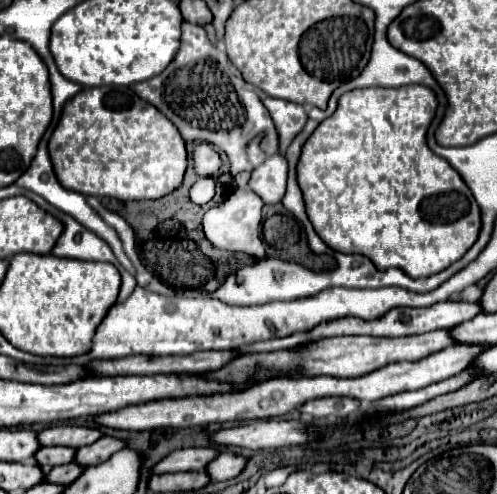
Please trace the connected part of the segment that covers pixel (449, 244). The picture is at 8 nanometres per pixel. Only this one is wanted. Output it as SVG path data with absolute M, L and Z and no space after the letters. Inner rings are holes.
M400 86L400 88L360 88L360 90L350 90L340 96L336 112L322 120L318 128L312 132L312 136L304 142L304 150L300 152L300 160L296 166L296 180L304 196L304 206L306 214L316 230L316 234L326 242L336 252L346 252L346 254L362 254L372 260L372 264L378 270L390 270L390 268L400 268L404 274L410 278L426 278L432 276L434 272L444 270L446 266L454 264L460 260L466 250L476 242L478 232L480 232L480 208L470 192L470 188L464 184L460 174L440 156L436 156L428 146L426 146L426 130L430 126L430 120L434 118L436 112L436 96L430 88L426 86Z

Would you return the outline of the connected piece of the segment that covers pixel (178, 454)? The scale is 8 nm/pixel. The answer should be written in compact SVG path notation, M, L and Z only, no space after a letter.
M188 448L188 450L174 450L158 464L150 468L152 474L166 474L166 472L202 472L206 462L218 454L214 448Z

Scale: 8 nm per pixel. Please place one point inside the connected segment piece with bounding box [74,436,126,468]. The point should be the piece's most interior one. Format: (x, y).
(96, 453)

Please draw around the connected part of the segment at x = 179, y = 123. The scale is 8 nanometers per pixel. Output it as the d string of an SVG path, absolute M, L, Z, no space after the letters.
M182 22L180 50L174 60L158 76L130 88L174 122L186 142L206 140L224 150L230 158L230 174L236 176L242 170L256 170L266 158L278 152L278 134L274 122L270 122L270 114L266 114L256 92L244 86L246 82L234 70L228 56L208 42L206 30Z

